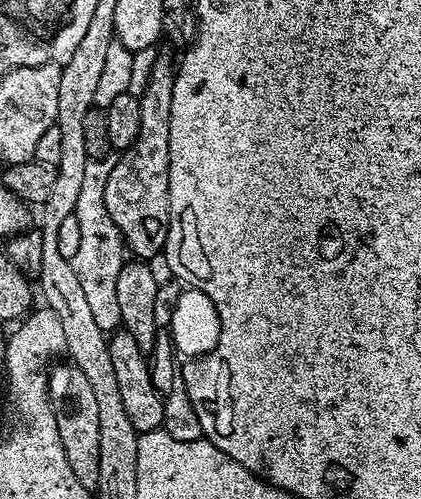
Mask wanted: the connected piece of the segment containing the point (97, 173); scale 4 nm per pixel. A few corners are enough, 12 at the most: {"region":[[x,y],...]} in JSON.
{"region":[[117,158],[90,159],[70,266],[105,333],[121,326],[125,241],[104,203]]}

